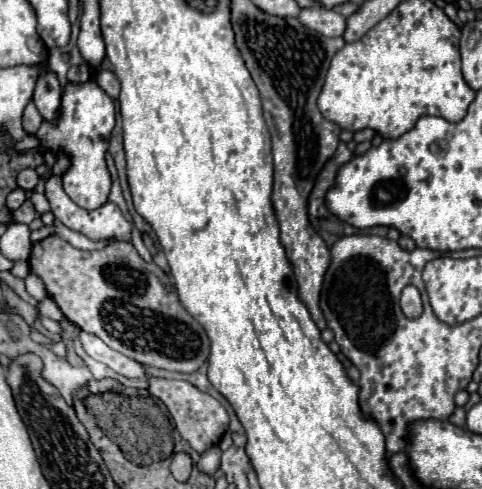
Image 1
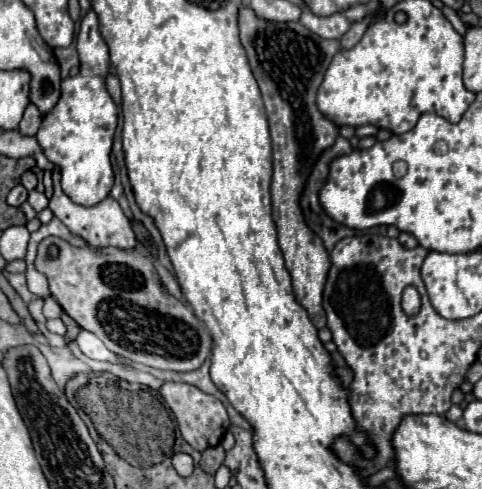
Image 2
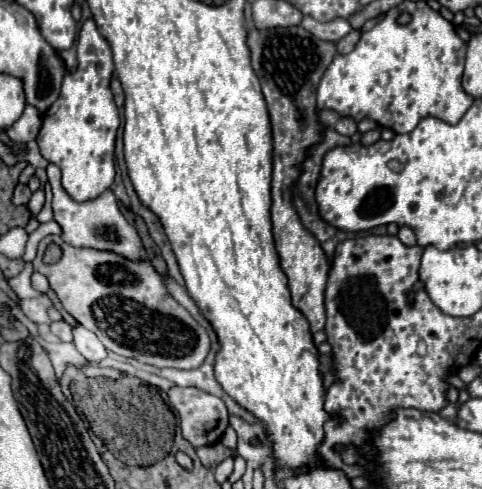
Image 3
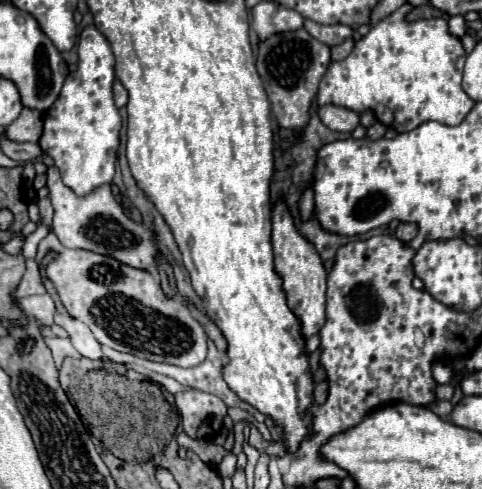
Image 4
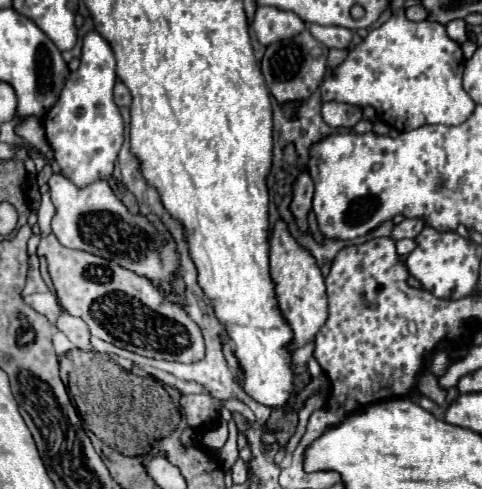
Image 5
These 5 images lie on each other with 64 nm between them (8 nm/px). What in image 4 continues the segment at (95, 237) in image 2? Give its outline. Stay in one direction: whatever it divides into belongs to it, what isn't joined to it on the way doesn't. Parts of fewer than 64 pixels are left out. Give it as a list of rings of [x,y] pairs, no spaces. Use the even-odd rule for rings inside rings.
[[[56,168],[48,170],[48,190],[50,200],[54,206],[54,220],[52,232],[66,248],[82,248],[102,256],[110,256],[126,266],[138,270],[150,270],[152,264],[156,266],[158,246],[156,246],[156,232],[144,224],[130,220],[124,214],[124,208],[112,196],[110,184],[102,184],[84,196],[76,196],[60,178]]]

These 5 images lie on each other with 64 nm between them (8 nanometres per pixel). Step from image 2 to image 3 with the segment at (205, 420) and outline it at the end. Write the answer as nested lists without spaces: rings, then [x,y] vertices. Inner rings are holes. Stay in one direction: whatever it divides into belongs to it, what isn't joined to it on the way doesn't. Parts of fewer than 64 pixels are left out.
[[[174,386],[168,390],[168,398],[180,418],[182,436],[192,446],[216,444],[222,438],[228,426],[228,410],[218,396],[198,388]]]

